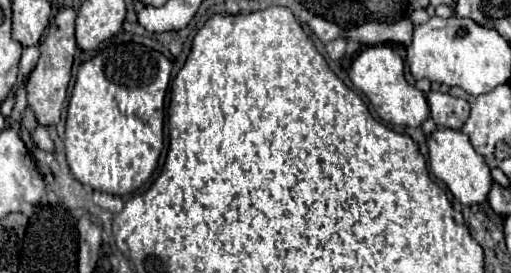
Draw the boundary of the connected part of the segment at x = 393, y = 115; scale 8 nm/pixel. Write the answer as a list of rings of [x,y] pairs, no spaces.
[[[387,44],[363,46],[349,66],[349,78],[355,88],[359,88],[371,102],[377,116],[395,126],[421,126],[429,116],[429,106],[425,94],[413,88],[403,74],[403,60]]]

